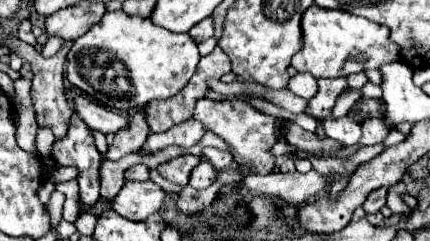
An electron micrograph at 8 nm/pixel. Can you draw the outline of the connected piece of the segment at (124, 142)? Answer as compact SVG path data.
M136 112L130 118L130 130L124 130L122 134L114 136L114 142L110 144L104 158L106 160L120 160L126 154L138 152L142 148L142 144L146 142L148 134L150 134L150 130L146 126L146 118L142 118L142 112Z

